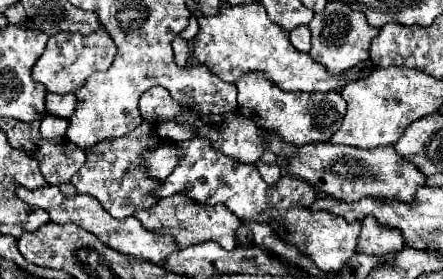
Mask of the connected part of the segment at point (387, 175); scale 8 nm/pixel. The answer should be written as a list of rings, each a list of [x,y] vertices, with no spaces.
[[[332,143],[304,145],[290,159],[288,173],[306,183],[312,183],[320,193],[348,203],[362,197],[372,197],[378,201],[398,199],[404,203],[414,203],[416,189],[426,183],[426,177],[412,163],[406,163],[406,159],[402,159],[392,145],[374,149],[358,149]]]

